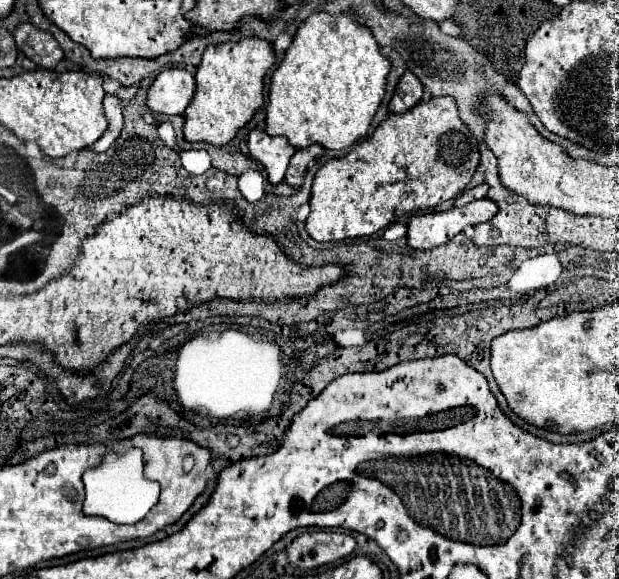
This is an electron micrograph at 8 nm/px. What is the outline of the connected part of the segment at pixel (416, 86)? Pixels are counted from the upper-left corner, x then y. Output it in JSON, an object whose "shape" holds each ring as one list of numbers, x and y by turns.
{"shape":[[406,70,396,86,396,92,394,92,388,108,390,108,390,112,406,112,412,106,416,106,422,100,422,96,424,96,422,82,410,70]]}

